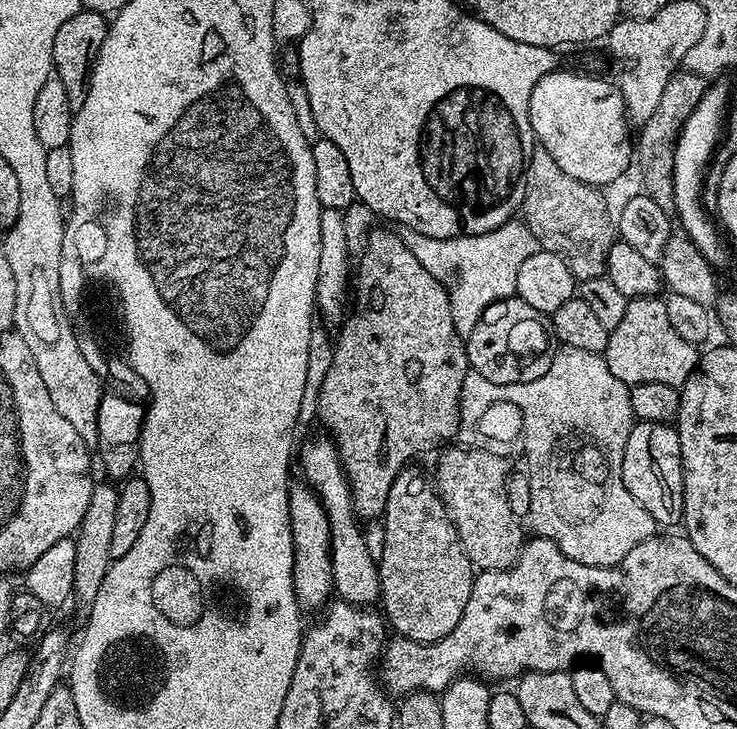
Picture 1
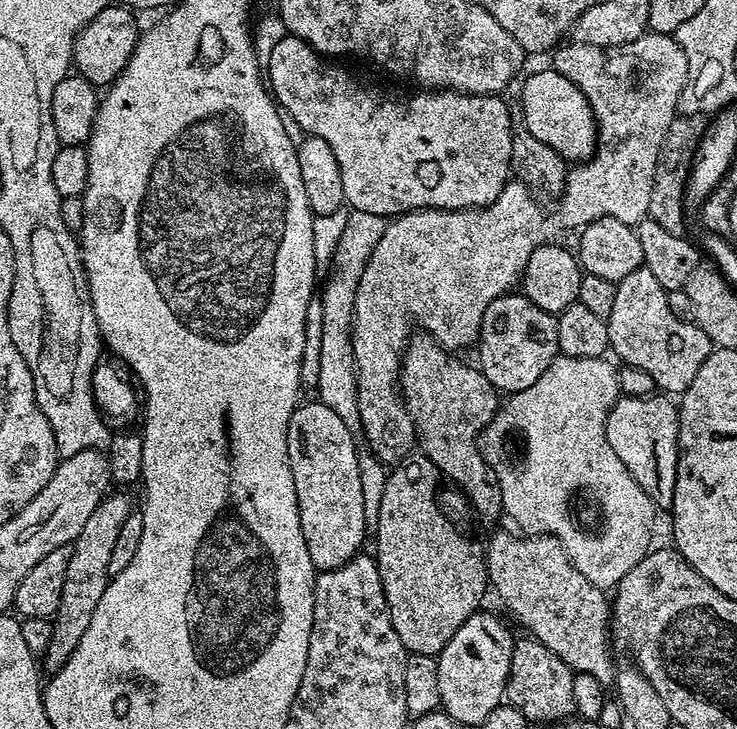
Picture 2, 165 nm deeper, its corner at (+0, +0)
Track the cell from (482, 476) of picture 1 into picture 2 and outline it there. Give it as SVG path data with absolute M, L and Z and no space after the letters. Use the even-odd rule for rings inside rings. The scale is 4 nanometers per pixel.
M500 532L486 547L486 563L488 565L488 583L491 591L500 595L500 600L506 607L512 611L512 616L525 628L527 635L531 639L542 642L542 646L546 646L546 650L554 650L554 654L558 654L558 658L562 658L562 662L566 662L566 666L572 668L573 673L581 674L585 672L588 676L593 676L600 684L611 685L614 680L614 663L612 664L612 648L610 643L610 600L606 595L605 589L594 586L590 582L586 582L586 578L582 578L582 574L578 574L578 570L570 562L570 558L566 554L564 544L555 535L549 536L511 536L508 532Z

